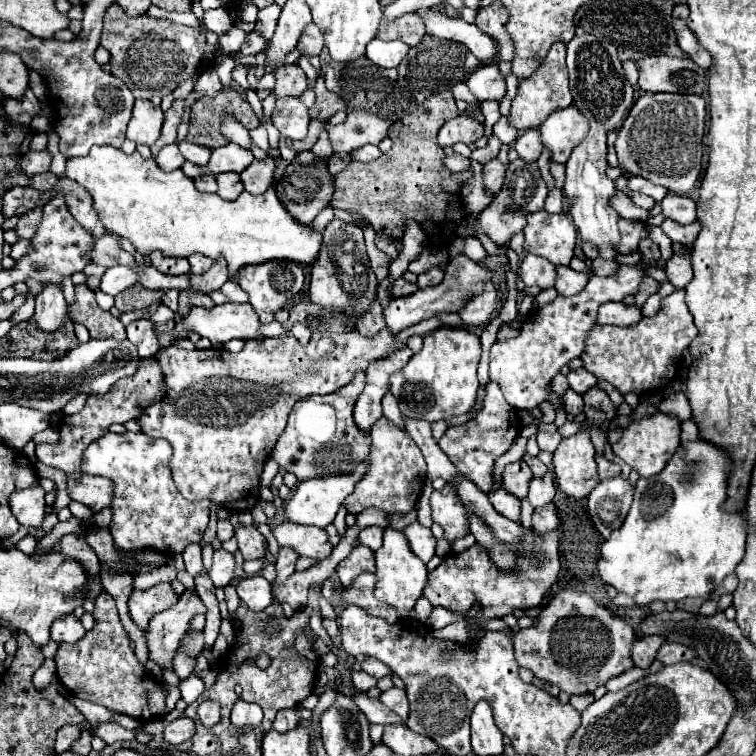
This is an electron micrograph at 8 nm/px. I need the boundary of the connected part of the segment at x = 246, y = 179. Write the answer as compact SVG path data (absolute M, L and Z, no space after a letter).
M272 156L266 160L254 160L242 174L242 184L250 194L262 194L274 184L274 170L276 162Z

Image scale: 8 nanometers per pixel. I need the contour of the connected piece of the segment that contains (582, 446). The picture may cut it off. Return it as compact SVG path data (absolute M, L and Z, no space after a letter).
M578 432L560 442L554 452L554 472L564 494L582 500L600 482L594 452L588 432Z

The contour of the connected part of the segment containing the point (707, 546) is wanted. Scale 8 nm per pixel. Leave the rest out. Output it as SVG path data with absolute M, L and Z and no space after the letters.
M710 442L682 444L666 468L650 478L636 482L634 502L630 512L616 532L600 548L598 574L604 584L634 598L636 606L648 606L656 600L678 602L688 596L706 596L722 580L734 572L746 548L746 518L744 514L728 514L722 510L726 500L726 480L732 472L730 458Z

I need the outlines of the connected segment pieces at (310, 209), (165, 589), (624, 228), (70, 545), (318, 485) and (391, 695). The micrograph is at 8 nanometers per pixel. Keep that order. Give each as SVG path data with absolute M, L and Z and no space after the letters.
M322 162L308 166L290 164L276 182L276 194L286 210L290 210L290 216L310 224L316 214L330 204L334 194L328 166Z
M156 584L148 590L134 590L128 598L128 612L132 622L146 632L150 618L178 602L178 594L172 584Z
M618 220L618 228L620 228L620 242L618 246L614 246L620 254L634 254L638 252L638 244L642 238L648 236L648 226L640 220Z
M66 534L66 536L62 536L62 540L60 540L60 552L64 556L78 558L90 574L98 574L98 570L100 570L98 556L88 546L86 538L82 538L82 534Z
M366 460L362 462L356 462L352 472L348 474L342 474L342 476L326 476L326 478L314 478L314 480L306 480L306 482L300 482L292 494L288 496L286 500L286 506L284 506L284 516L288 522L294 522L294 524L306 524L306 526L318 526L318 528L326 528L338 508L342 506L344 498L348 494L354 492L354 486L362 480L362 476L366 474Z
M400 688L386 690L386 692L382 692L380 700L382 700L384 706L392 708L402 718L402 722L406 722L406 718L408 718L408 698L406 698L404 690L400 690Z

